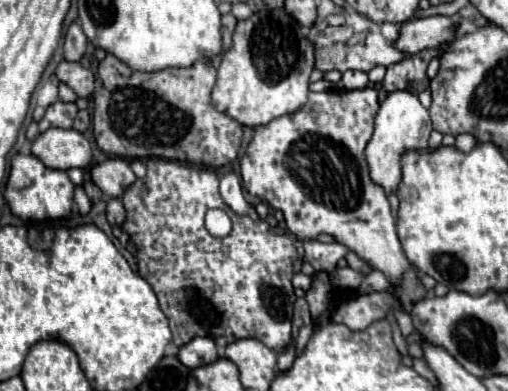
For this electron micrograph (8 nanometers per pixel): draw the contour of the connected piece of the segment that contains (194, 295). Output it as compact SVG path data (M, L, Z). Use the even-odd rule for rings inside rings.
M147 159L145 165L147 177L137 179L129 193L125 191L127 219L123 223L123 229L131 235L131 241L137 245L137 273L153 287L159 305L169 319L175 347L189 343L193 337L211 337L217 343L217 347L227 347L237 339L253 337L273 351L283 351L291 343L293 303L297 299L291 285L293 265L297 261L293 241L289 237L273 235L265 221L251 221L249 217L233 213L221 201L219 179L213 169L195 169L187 163L167 159ZM191 193L197 211L219 207L231 217L231 235L219 239L213 237L205 227L197 229L197 225L193 225ZM133 213L141 215L141 219L145 219L145 225L137 225L137 217ZM201 297L209 305L197 305L195 301L201 301Z

